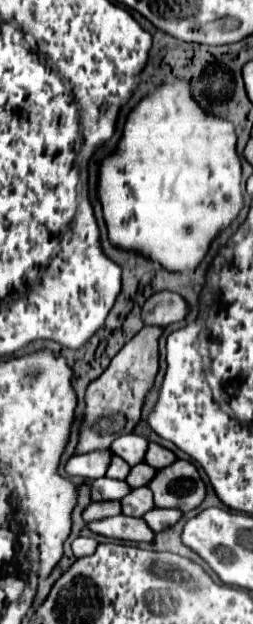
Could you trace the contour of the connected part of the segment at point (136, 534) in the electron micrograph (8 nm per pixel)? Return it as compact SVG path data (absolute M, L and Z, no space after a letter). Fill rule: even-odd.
M118 514L114 518L102 518L100 522L88 522L86 526L94 534L106 538L136 540L136 542L150 542L154 538L154 532L148 528L148 524L142 518L132 518L124 514Z

